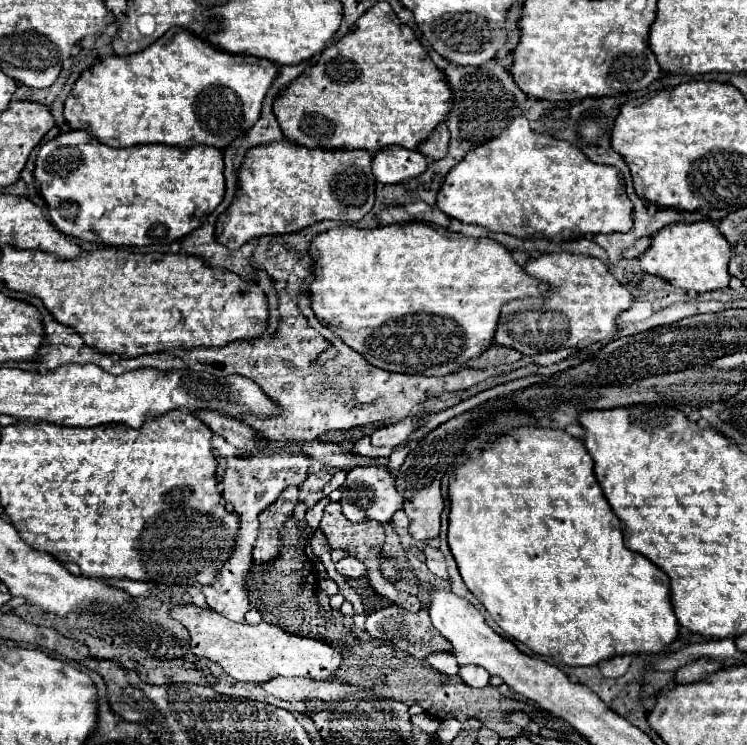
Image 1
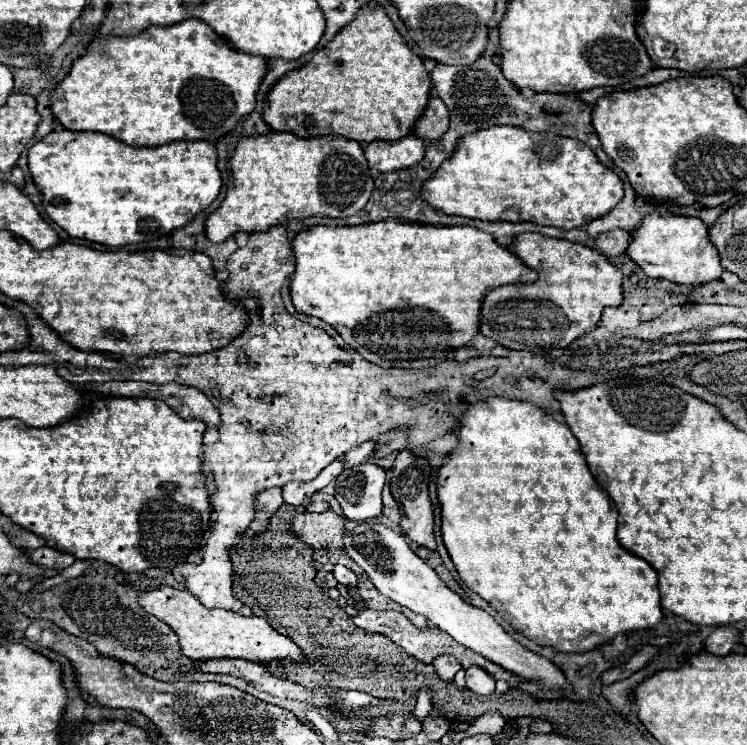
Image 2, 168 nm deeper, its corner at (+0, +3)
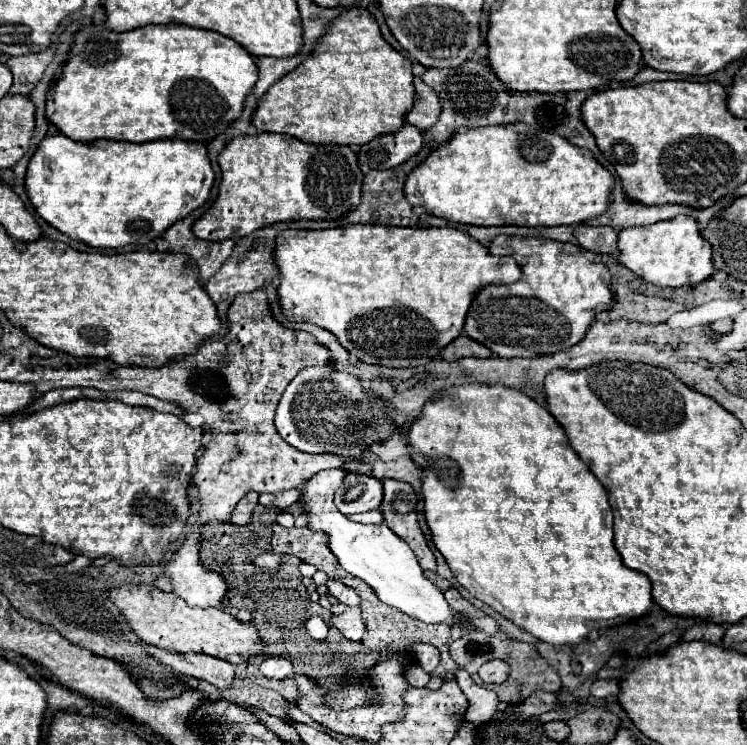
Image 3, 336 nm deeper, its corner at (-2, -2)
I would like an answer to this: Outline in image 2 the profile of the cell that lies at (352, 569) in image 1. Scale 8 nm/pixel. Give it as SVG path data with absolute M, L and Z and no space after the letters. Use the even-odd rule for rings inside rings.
M335 565L333 575L335 575L335 579L337 579L341 585L345 585L345 587L353 587L353 585L357 583L357 575L355 575L351 569L343 567L343 565Z

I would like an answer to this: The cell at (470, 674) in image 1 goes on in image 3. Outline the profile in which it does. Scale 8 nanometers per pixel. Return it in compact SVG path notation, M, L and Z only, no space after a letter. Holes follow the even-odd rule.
M457 668L457 684L469 700L469 708L467 708L465 718L477 726L483 722L489 722L493 718L493 714L497 712L497 704L499 704L497 694L493 694L487 688L477 686L473 682L473 678L463 668Z

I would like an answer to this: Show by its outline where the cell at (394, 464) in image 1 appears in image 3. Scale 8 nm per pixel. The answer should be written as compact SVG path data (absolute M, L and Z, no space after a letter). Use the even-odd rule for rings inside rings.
M379 509L360 514L353 514L348 517L353 522L363 524L380 524L384 521L383 514Z

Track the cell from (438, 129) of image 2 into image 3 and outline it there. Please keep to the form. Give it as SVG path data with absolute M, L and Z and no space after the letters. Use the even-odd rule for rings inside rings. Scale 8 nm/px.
M419 76L413 78L413 86L415 86L415 104L405 114L405 122L417 126L419 130L427 130L437 122L441 114L441 100Z

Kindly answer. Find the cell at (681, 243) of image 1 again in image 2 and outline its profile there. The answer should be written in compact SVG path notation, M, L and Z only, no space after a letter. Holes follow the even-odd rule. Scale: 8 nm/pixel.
M653 213L643 225L631 233L633 241L627 255L645 271L647 277L659 277L683 285L705 285L717 281L723 273L719 253L709 241L709 227L697 217L683 217L673 213Z

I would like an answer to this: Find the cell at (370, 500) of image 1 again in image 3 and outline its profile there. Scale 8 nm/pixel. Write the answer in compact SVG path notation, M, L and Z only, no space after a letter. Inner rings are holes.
M347 474L335 492L335 506L345 516L377 510L383 500L383 484L373 476Z

